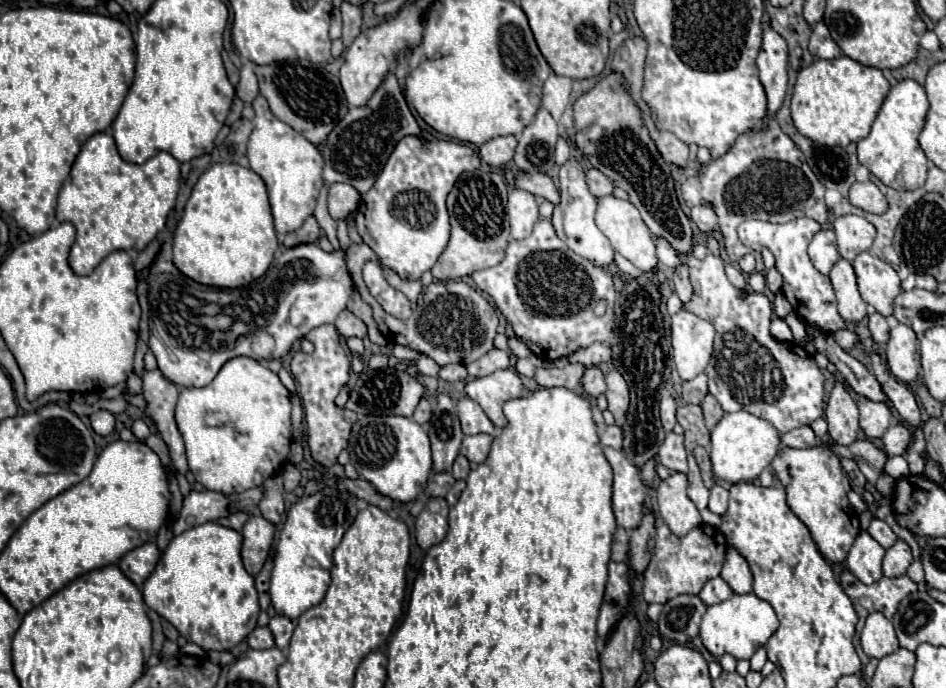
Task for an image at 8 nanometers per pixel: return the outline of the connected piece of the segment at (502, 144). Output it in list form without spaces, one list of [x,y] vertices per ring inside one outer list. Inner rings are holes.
[[[502,136],[502,138],[494,138],[486,144],[482,144],[478,148],[478,152],[480,152],[480,158],[484,162],[500,168],[500,166],[504,166],[506,162],[512,160],[516,146],[518,146],[518,142],[516,142],[514,136]]]

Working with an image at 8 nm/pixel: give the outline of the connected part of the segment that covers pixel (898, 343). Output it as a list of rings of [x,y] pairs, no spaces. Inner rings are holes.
[[[896,324],[890,330],[890,340],[886,344],[886,358],[890,372],[898,380],[902,382],[916,380],[920,368],[920,356],[916,346],[916,334],[912,328],[906,328],[906,324]]]

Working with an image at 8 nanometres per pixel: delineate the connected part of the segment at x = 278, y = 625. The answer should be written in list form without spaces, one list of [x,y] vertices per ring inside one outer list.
[[[286,616],[270,618],[270,630],[274,634],[274,642],[284,654],[288,654],[288,644],[290,644],[290,636],[294,632],[294,626],[296,626],[296,620],[290,620]]]

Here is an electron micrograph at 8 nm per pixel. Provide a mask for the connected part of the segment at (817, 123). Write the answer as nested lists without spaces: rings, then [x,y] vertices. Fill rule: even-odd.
[[[848,56],[814,60],[802,68],[792,94],[792,120],[796,130],[822,146],[848,146],[870,134],[870,126],[890,90],[882,70],[868,68]]]

